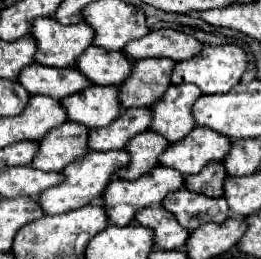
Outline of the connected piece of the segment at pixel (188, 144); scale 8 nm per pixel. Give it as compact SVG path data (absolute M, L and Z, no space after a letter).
M197 127L185 139L171 143L169 151L165 151L165 155L161 155L161 165L173 167L173 169L181 171L183 175L195 175L203 167L207 167L211 161L223 161L229 155L229 149L231 149L231 139L227 135L221 135L209 127Z

